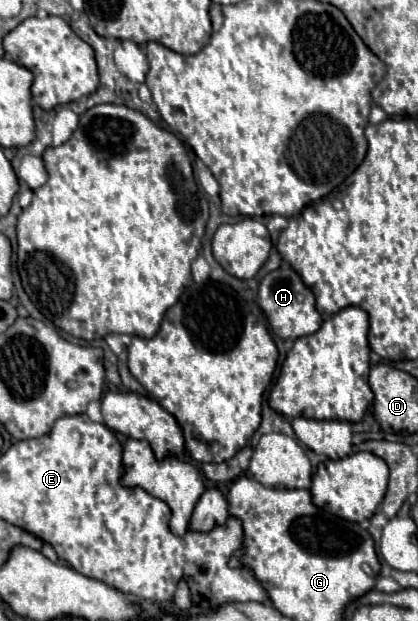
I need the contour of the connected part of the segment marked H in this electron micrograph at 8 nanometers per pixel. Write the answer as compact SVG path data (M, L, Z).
M286 263L280 269L270 271L262 279L260 291L258 291L258 305L262 307L270 323L270 329L282 339L298 339L298 337L316 333L322 325L322 317L314 305L314 293L304 285L302 277Z

